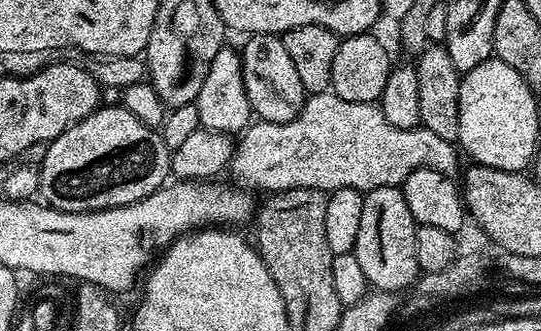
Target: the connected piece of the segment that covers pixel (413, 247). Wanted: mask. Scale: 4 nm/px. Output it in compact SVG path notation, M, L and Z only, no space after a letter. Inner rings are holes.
M378 187L364 194L361 229L357 233L353 253L372 288L400 293L418 280L421 272L417 261L416 226L413 213L409 213L409 205L405 205L405 197L399 187Z

